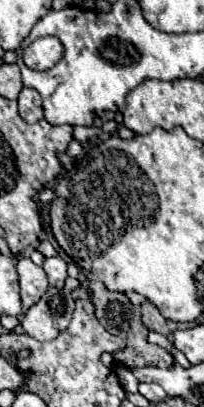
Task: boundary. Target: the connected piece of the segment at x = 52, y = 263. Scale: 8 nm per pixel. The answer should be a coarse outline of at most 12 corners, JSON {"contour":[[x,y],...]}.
{"contour":[[45,258],[43,268],[49,284],[61,288],[67,278],[63,258]]}

